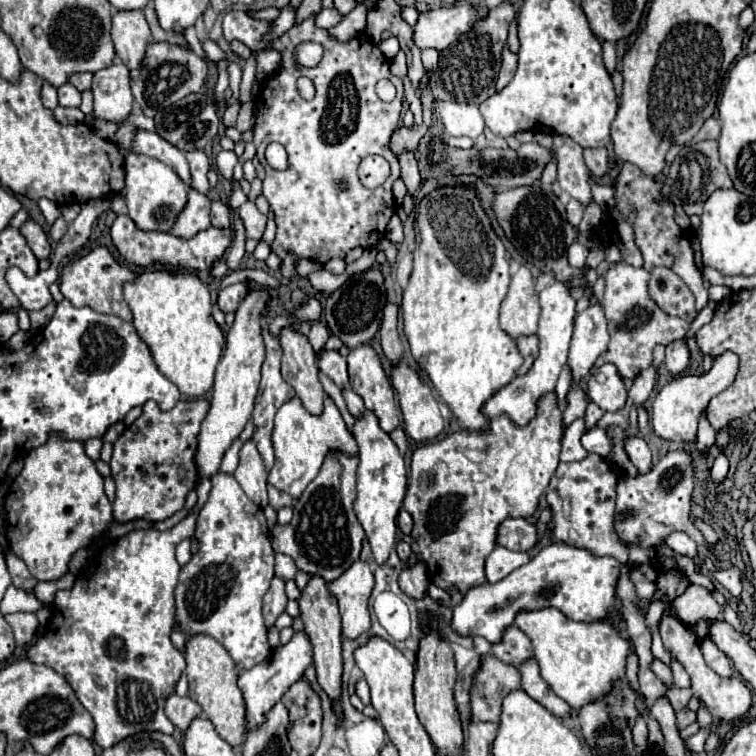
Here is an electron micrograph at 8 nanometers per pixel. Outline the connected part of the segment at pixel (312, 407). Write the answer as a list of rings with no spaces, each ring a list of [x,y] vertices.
[[[286,328],[280,334],[280,344],[284,350],[282,376],[296,390],[296,396],[302,400],[304,408],[310,414],[320,416],[326,392],[318,380],[320,370],[316,366],[316,356],[308,338]]]

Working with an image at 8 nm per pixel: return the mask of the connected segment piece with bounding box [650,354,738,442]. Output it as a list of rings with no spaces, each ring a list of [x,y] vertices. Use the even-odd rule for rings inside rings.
[[[722,354],[722,358],[716,358],[712,364],[712,370],[702,376],[682,376],[668,382],[656,396],[652,404],[652,430],[658,438],[670,440],[670,442],[692,442],[696,438],[698,418],[702,410],[708,406],[710,398],[720,394],[734,382],[738,372],[738,356],[736,354]]]

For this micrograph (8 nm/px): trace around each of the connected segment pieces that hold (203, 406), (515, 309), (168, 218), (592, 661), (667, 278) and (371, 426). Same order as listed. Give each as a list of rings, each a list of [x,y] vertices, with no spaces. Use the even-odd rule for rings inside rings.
[[[206,398],[180,400],[170,412],[158,410],[154,402],[144,404],[142,416],[114,442],[110,468],[116,482],[116,500],[112,504],[116,522],[138,518],[162,522],[184,508],[188,492],[194,490],[198,482],[194,454],[200,424],[208,408],[210,402]]]
[[[526,266],[514,274],[510,290],[500,308],[500,328],[512,338],[536,334],[540,318],[538,296],[534,294],[534,278]]]
[[[128,152],[126,156],[126,204],[130,218],[140,230],[170,232],[178,214],[188,202],[188,190],[182,186],[182,180],[170,166],[158,162],[156,158]]]
[[[538,610],[534,614],[518,614],[516,626],[530,638],[540,674],[556,696],[566,700],[576,712],[596,700],[608,696],[614,682],[624,678],[626,660],[634,652],[628,638],[622,638],[606,622],[574,622],[560,610]]]
[[[658,266],[652,270],[650,296],[654,298],[654,302],[658,302],[658,306],[662,306],[662,310],[666,310],[666,314],[674,314],[686,318],[688,322],[694,322],[696,318],[694,296],[690,294],[682,278],[674,274],[670,268]]]
[[[364,412],[362,418],[356,420],[354,436],[360,448],[358,498],[354,502],[354,512],[360,526],[366,532],[366,538],[374,554],[374,562],[382,566],[396,544],[396,516],[398,510],[402,508],[402,500],[406,494],[406,466],[396,444],[378,426],[378,418],[374,418],[374,414]]]

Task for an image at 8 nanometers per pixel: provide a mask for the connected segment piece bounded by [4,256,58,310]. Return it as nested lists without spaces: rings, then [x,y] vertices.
[[[52,256],[50,258],[50,268],[48,270],[40,270],[34,278],[28,278],[20,268],[12,266],[6,270],[6,282],[10,286],[10,290],[16,294],[16,298],[20,300],[20,304],[26,308],[26,310],[42,310],[50,300],[52,300],[52,294],[48,290],[48,286],[52,282],[56,282],[58,278],[58,262],[56,258]]]

